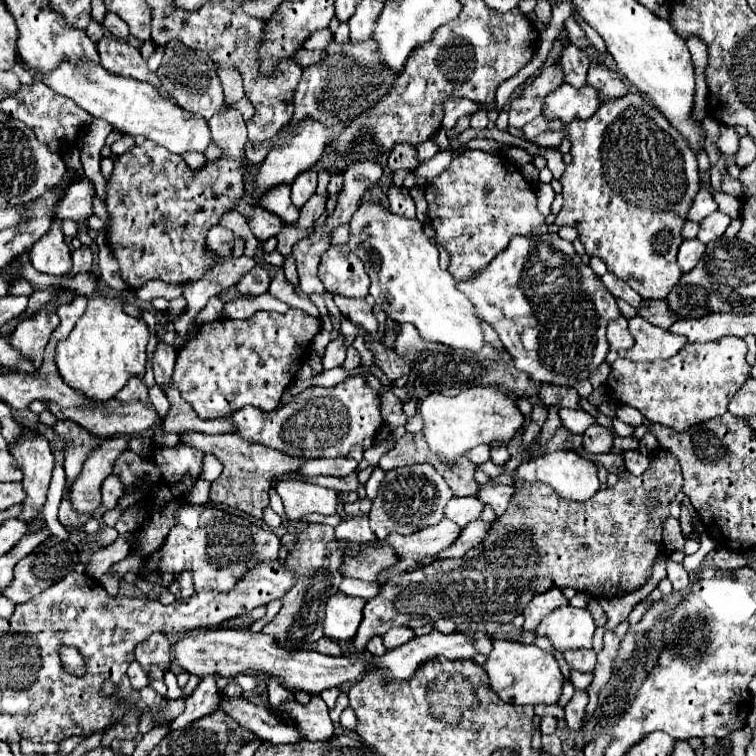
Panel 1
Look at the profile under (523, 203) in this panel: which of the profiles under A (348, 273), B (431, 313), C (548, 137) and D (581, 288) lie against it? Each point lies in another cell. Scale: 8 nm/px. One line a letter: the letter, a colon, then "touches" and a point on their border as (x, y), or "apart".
A: apart
B: touches (453, 275)
C: apart
D: touches (501, 252)

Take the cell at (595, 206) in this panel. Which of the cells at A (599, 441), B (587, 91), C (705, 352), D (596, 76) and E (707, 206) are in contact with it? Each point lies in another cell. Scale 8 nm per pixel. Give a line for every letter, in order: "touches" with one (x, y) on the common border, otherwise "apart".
A: apart
B: touches (574, 119)
C: apart
D: touches (615, 98)
E: touches (692, 205)

